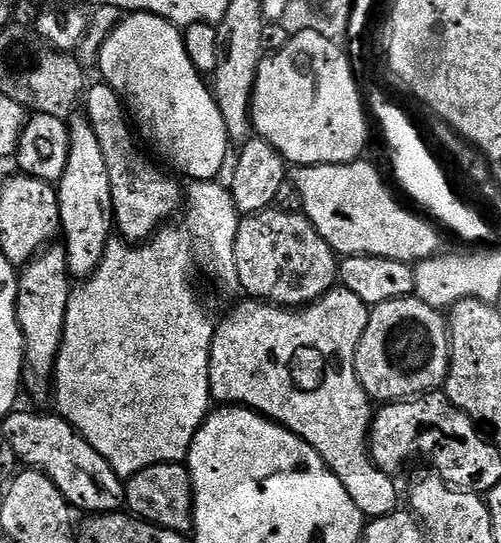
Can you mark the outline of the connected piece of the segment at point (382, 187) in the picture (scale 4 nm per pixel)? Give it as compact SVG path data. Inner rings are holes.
M359 158L353 164L307 164L299 167L296 174L293 173L292 179L296 190L300 190L300 198L302 199L302 212L312 222L312 226L316 226L316 230L324 238L324 242L328 242L328 246L334 249L335 253L347 256L379 256L385 260L403 260L404 263L413 265L417 261L427 260L439 251L438 248L438 232L433 228L433 223L425 224L418 216L413 216L406 208L401 208L394 201L392 193L386 189L386 184L382 181L382 176L370 164L365 164L365 159Z

